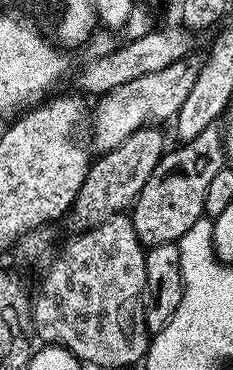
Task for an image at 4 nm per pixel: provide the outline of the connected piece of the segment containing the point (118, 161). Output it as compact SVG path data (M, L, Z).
M156 125L138 129L122 141L118 149L103 152L100 160L89 166L86 181L82 181L82 189L78 189L78 197L72 202L70 220L76 229L97 227L110 217L125 214L135 204L142 193L142 185L150 181L150 173L154 173L158 161L166 153L164 135L160 130Z

